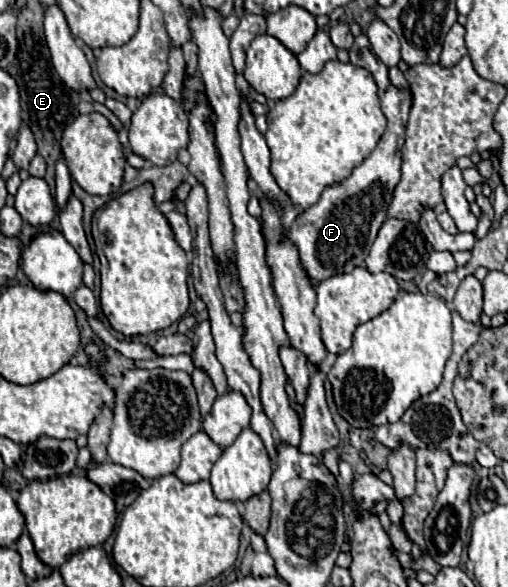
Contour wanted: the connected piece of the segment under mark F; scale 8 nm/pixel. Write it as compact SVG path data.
M389 86L385 92L381 92L381 110L387 116L387 130L381 136L377 148L363 160L361 166L357 166L353 170L353 174L349 178L345 178L343 182L337 182L335 186L327 186L327 190L323 190L323 194L321 194L321 200L317 204L313 204L311 208L303 210L291 224L289 240L299 248L301 262L303 262L311 280L321 282L329 276L351 272L357 266L365 266L365 256L367 256L381 224L387 220L387 208L389 208L393 190L401 178L401 146L405 140L405 124L409 118L409 108L411 108L411 94L407 90Z

